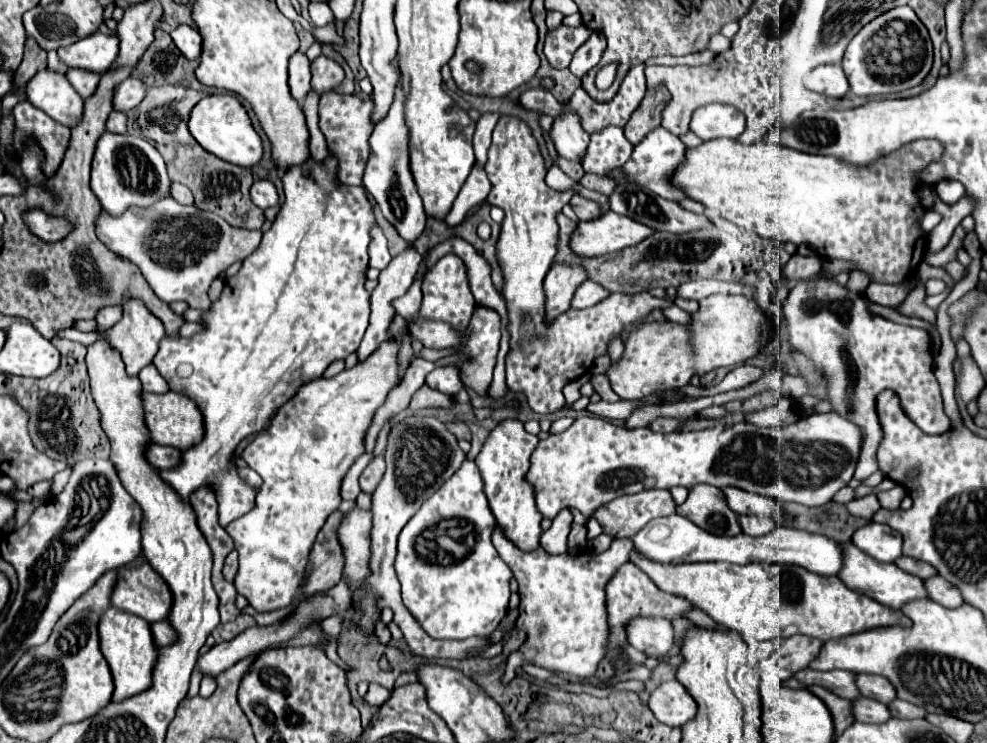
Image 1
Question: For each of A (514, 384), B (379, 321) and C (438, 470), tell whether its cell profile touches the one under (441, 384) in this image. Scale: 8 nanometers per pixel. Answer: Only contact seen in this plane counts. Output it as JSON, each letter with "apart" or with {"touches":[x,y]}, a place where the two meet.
{"A":"apart","B":"apart","C":"apart"}

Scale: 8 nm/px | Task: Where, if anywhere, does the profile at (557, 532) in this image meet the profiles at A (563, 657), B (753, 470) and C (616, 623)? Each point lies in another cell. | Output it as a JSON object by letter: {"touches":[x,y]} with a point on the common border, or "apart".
{"A":{"touches":[551,553]},"B":{"touches":[557,513]},"C":"apart"}

